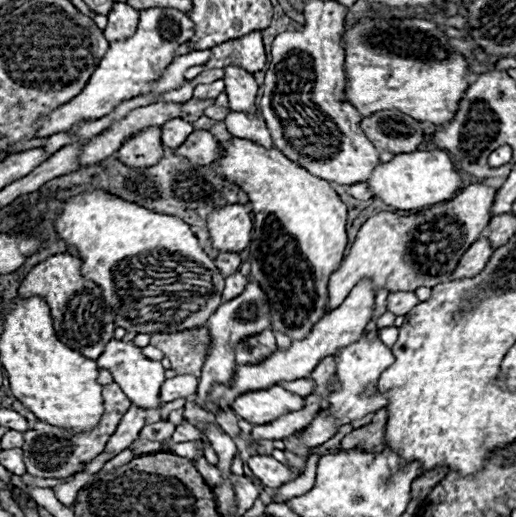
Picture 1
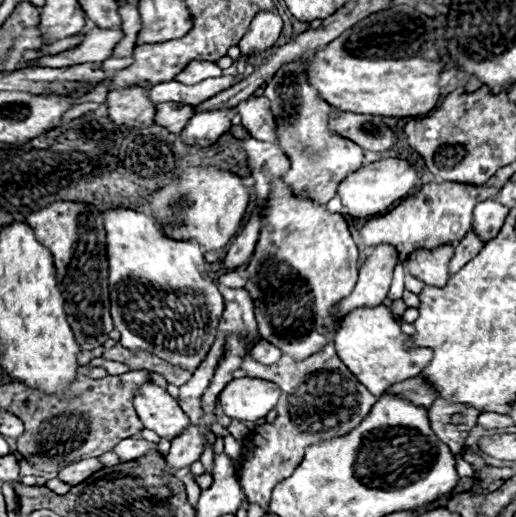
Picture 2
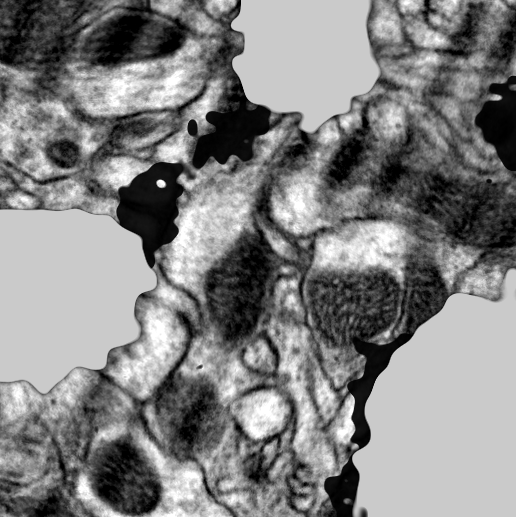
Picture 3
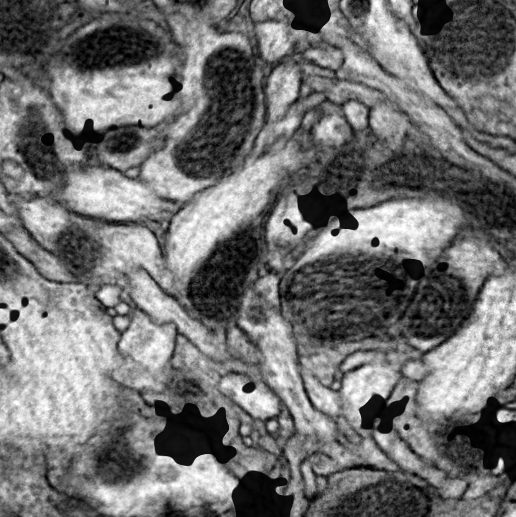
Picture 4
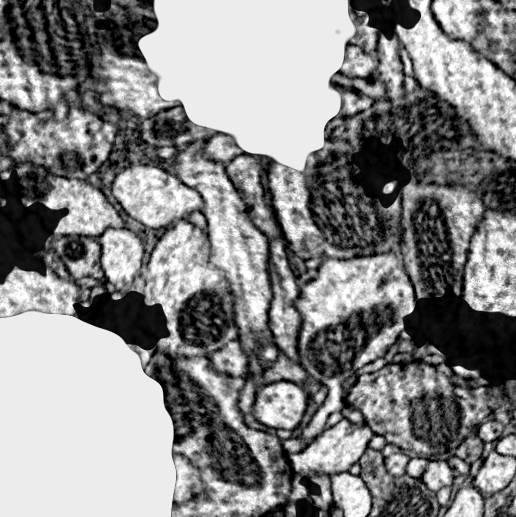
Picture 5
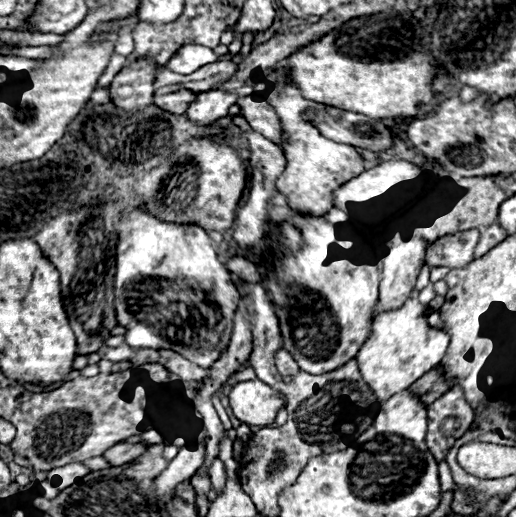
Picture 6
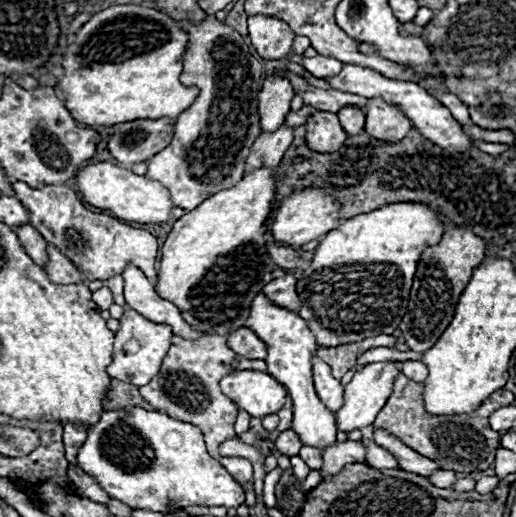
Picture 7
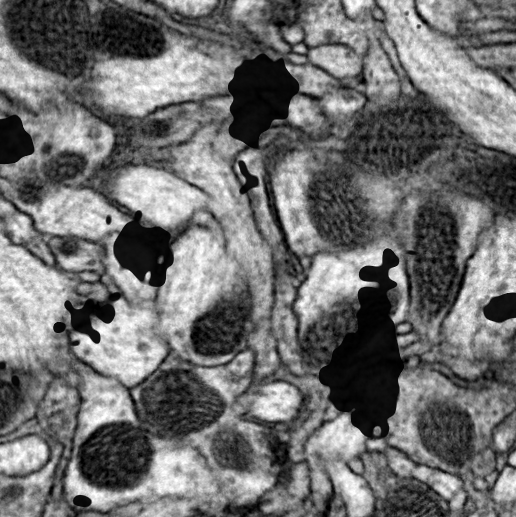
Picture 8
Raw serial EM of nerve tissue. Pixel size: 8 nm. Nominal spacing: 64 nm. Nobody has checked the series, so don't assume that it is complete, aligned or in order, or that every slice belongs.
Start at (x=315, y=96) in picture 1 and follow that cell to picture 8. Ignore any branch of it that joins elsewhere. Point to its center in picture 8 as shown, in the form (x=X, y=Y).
(x=198, y=163)

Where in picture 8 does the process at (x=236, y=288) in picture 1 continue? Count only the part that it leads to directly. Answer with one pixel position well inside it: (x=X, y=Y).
(x=186, y=403)

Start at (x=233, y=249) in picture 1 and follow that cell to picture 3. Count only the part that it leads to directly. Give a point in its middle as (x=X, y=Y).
(x=300, y=200)

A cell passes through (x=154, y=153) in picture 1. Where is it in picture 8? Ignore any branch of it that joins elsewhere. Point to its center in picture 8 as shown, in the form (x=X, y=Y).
(x=381, y=82)

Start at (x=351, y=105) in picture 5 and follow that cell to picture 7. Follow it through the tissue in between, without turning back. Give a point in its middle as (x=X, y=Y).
(x=351, y=120)

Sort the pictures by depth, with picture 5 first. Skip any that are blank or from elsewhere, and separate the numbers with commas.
5, 8, 6, 2, 3, 7, 4, 1

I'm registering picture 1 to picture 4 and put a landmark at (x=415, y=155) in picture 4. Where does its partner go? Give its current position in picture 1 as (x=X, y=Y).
(x=111, y=165)

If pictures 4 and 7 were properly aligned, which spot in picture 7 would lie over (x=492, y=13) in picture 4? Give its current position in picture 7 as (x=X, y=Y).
(x=504, y=10)

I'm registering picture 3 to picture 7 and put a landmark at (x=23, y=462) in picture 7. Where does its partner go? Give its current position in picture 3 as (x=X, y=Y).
(x=23, y=491)

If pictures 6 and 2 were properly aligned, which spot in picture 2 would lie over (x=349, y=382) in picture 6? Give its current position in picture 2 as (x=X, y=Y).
(x=334, y=370)

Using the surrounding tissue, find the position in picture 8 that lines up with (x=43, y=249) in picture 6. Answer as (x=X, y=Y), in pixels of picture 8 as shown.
(x=489, y=236)

